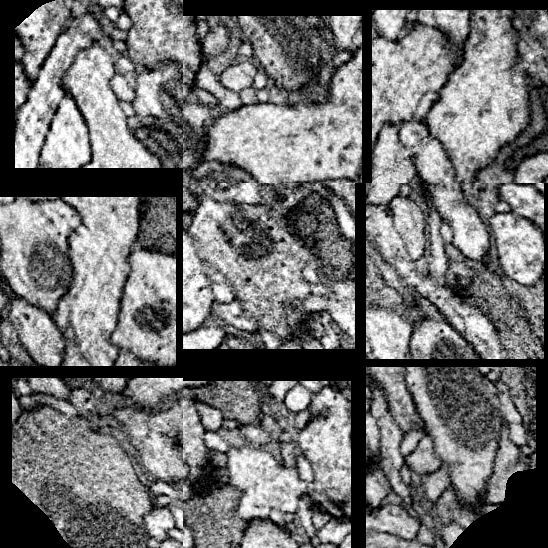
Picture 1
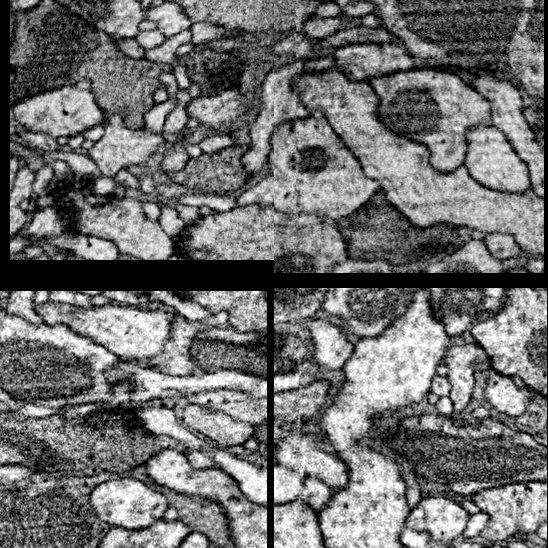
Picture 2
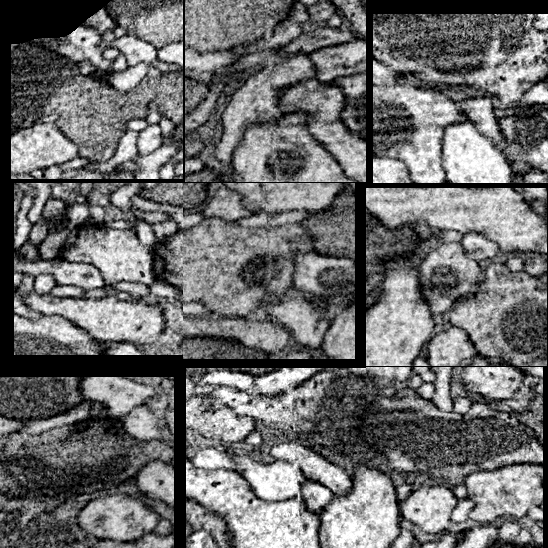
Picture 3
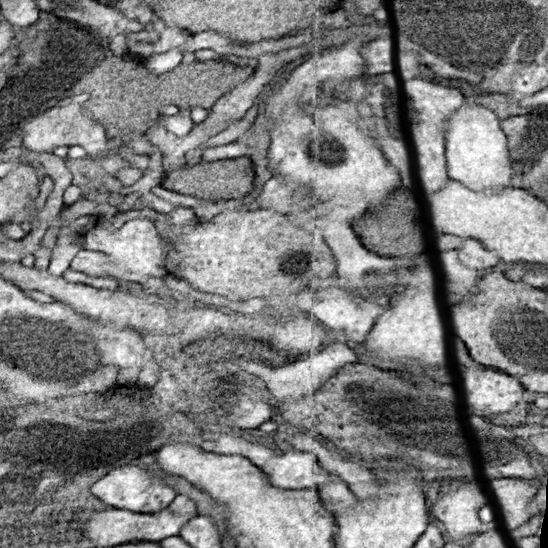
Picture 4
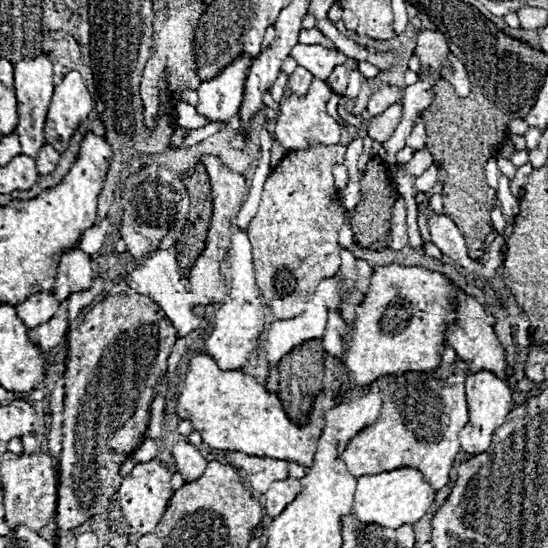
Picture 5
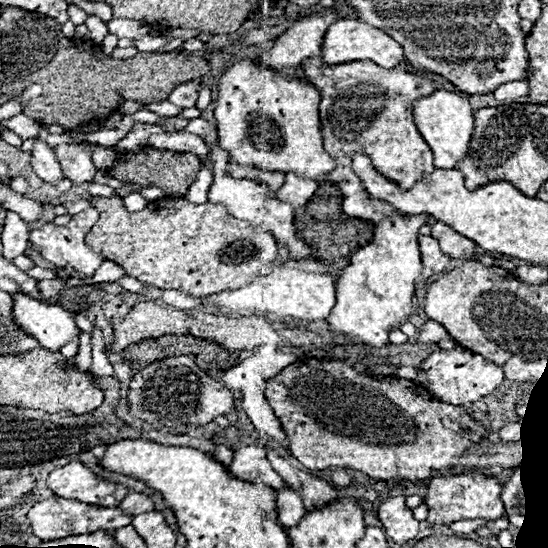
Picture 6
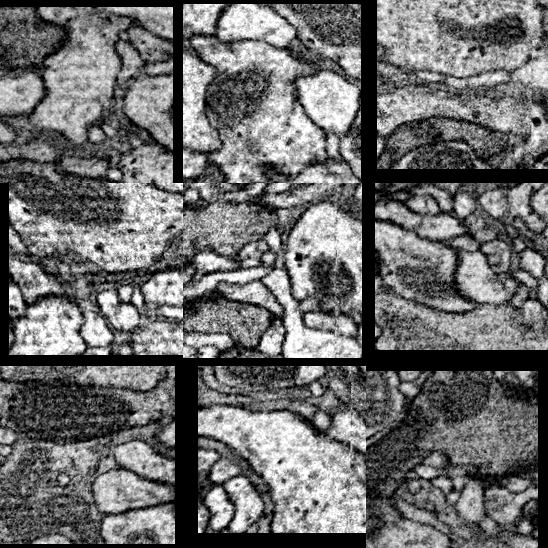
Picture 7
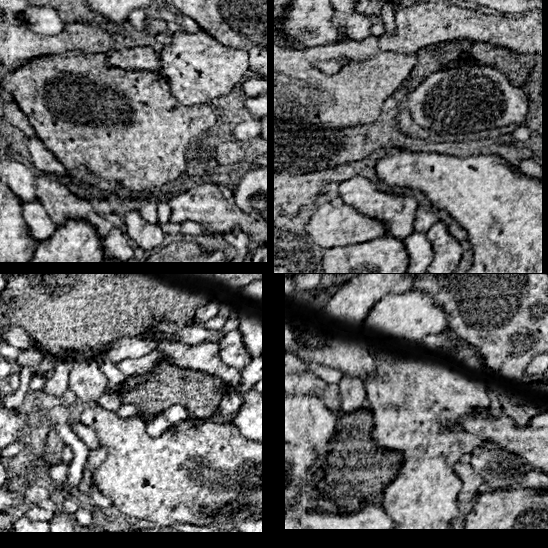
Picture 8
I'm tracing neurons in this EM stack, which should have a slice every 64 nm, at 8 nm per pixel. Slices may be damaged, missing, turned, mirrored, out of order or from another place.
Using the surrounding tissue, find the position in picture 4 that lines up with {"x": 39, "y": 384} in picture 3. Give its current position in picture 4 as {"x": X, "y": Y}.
{"x": 69, "y": 348}

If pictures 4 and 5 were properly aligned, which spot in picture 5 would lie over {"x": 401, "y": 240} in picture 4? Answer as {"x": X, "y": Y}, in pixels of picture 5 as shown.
{"x": 295, "y": 383}

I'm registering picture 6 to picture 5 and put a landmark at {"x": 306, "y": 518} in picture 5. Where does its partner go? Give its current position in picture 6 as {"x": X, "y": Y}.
{"x": 476, "y": 215}

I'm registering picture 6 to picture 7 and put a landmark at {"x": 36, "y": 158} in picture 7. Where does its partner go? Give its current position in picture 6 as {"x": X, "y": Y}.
{"x": 335, "y": 357}

